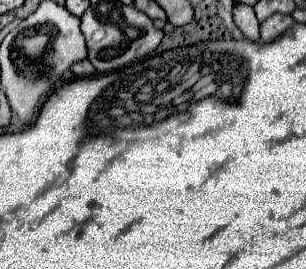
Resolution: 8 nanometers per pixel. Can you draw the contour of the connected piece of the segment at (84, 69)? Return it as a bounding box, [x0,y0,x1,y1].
[72,60,96,78]

